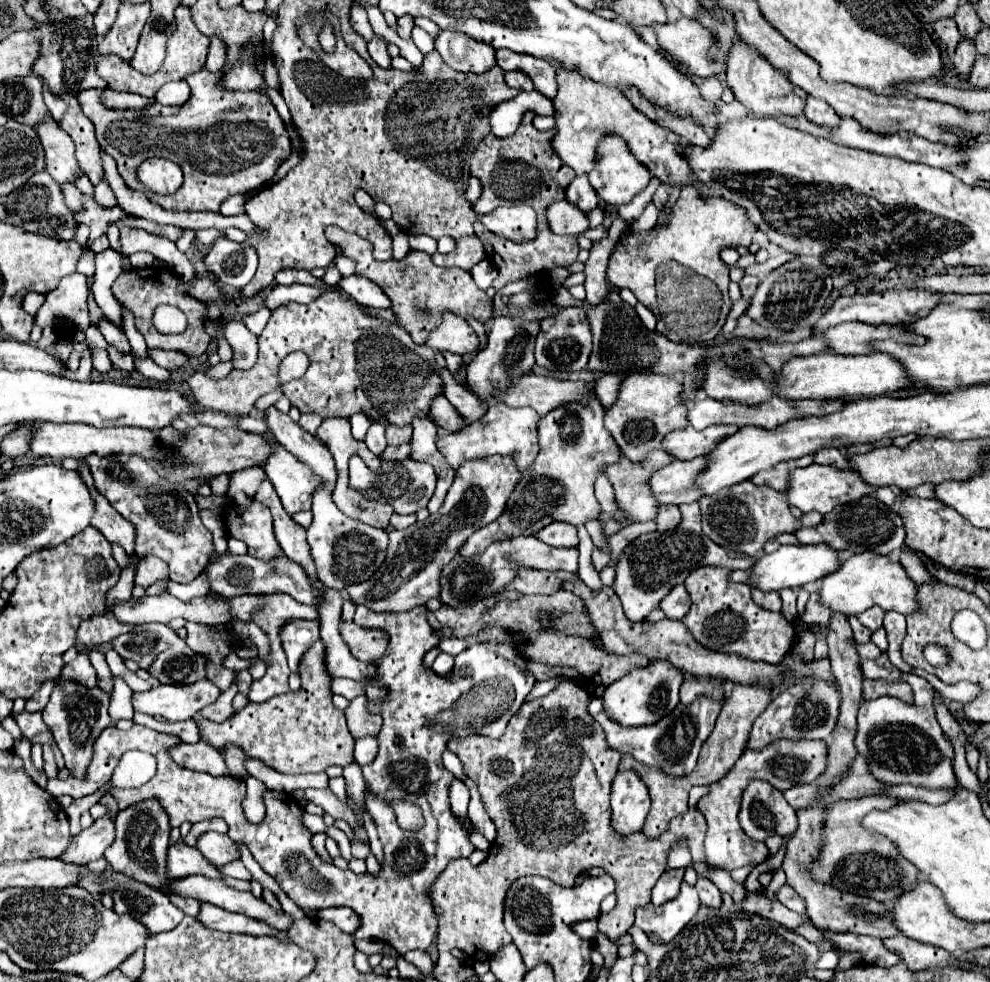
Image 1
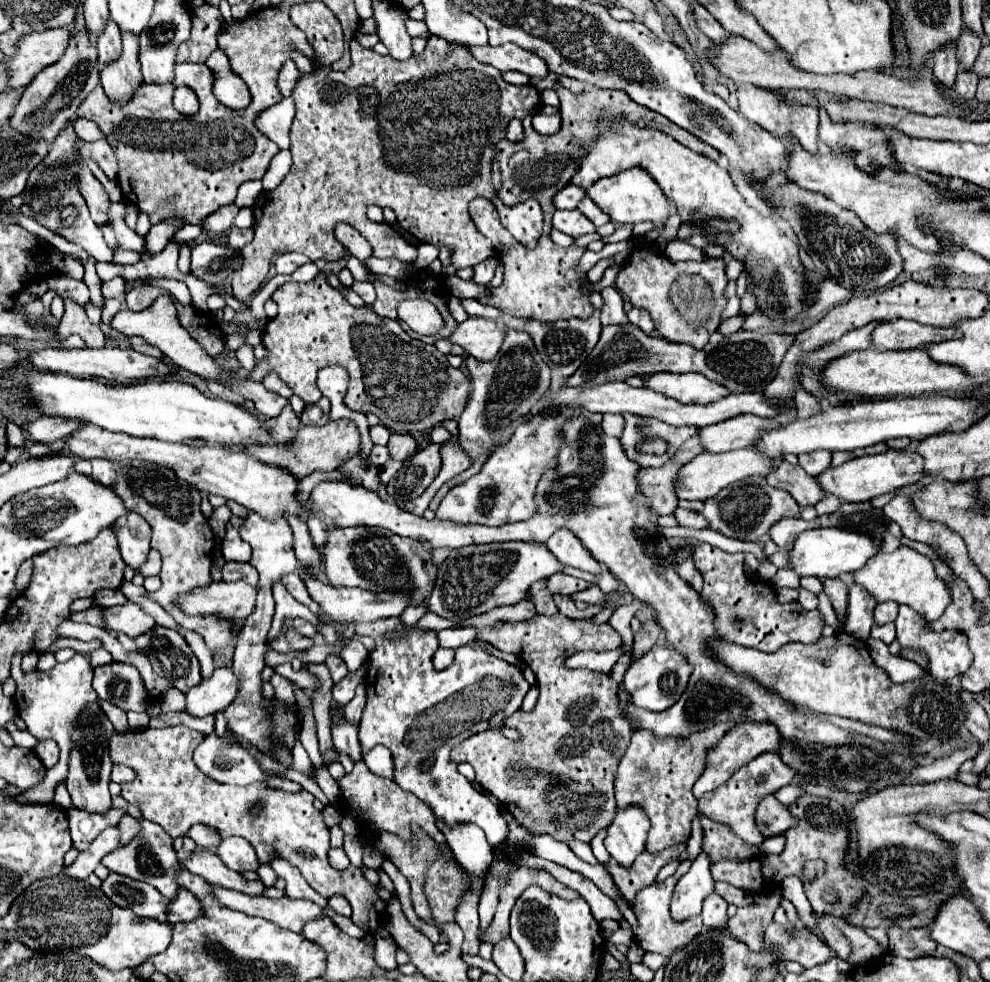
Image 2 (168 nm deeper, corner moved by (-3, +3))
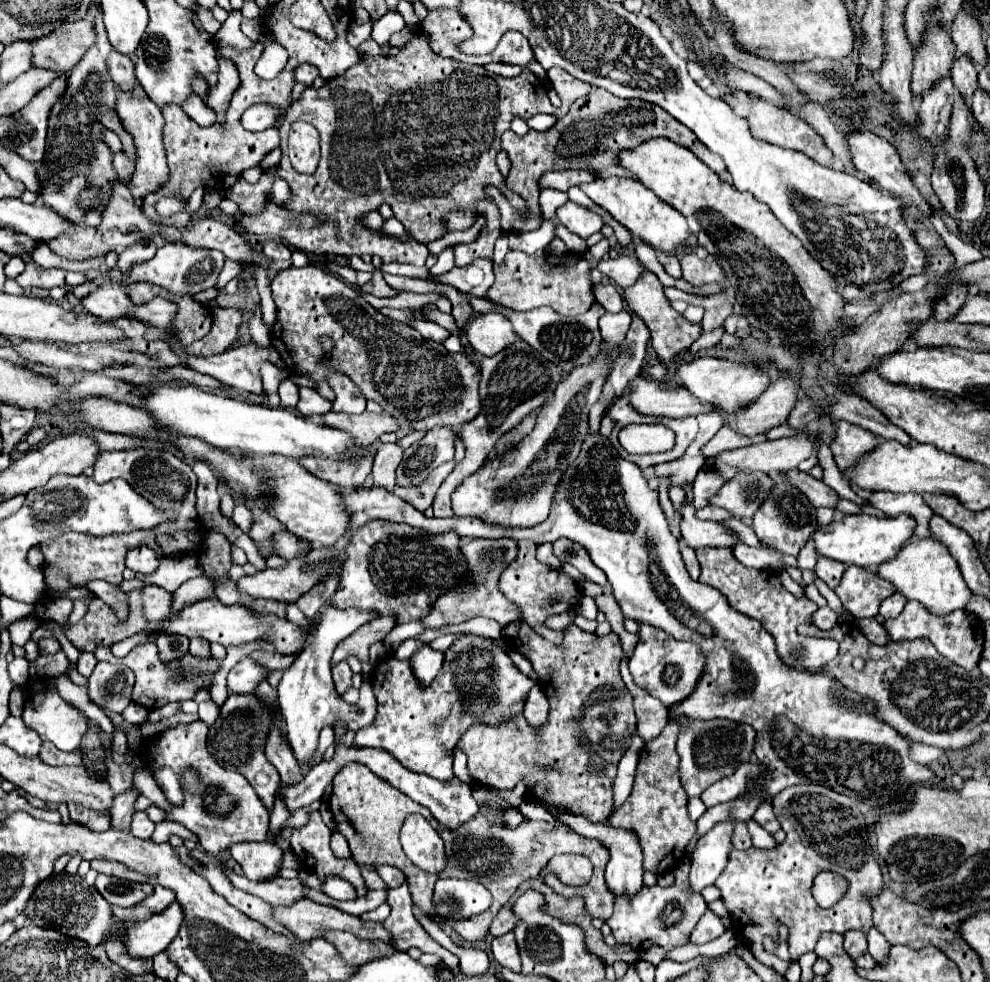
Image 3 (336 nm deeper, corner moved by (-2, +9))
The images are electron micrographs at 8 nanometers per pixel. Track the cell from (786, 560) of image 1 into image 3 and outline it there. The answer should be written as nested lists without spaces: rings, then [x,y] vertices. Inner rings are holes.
[[[843,515],[839,521],[833,521],[825,527],[819,527],[813,533],[815,551],[821,557],[835,559],[845,565],[857,565],[865,569],[875,569],[883,559],[893,559],[897,551],[913,537],[913,519],[907,515],[877,519],[871,515]]]

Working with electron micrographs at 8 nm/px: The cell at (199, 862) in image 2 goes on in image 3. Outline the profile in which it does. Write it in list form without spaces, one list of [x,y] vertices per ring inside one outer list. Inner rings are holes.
[[[219,865],[219,867],[237,889],[257,895],[257,897],[265,899],[267,903],[271,903],[273,907],[289,905],[289,903],[295,903],[297,899],[303,897],[303,885],[299,883],[299,879],[281,879],[277,875],[273,879],[265,879],[265,881],[251,881],[245,875],[237,875],[227,865]]]

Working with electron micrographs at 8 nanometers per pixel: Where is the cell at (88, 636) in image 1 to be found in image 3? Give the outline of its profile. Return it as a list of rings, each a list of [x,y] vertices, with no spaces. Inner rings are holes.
[[[143,587],[143,615],[149,623],[161,621],[169,615],[169,607],[171,607],[171,593],[167,593],[161,587]]]

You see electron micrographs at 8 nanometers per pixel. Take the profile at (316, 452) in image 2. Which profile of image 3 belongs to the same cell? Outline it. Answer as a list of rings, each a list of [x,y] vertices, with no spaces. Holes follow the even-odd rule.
[[[325,413],[323,425],[341,429],[353,437],[357,447],[367,447],[375,441],[379,441],[381,433],[397,431],[399,425],[389,413],[361,413],[361,415],[347,415],[347,413]]]

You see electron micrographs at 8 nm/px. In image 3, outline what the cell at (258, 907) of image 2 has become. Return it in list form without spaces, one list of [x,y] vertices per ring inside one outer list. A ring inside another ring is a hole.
[[[299,899],[295,901],[293,905],[287,905],[287,907],[275,907],[273,909],[273,919],[277,923],[281,923],[285,929],[289,929],[297,939],[313,939],[313,937],[321,937],[323,931],[327,929],[341,929],[341,931],[349,931],[361,939],[373,939],[373,941],[385,941],[391,945],[391,935],[383,929],[381,923],[373,923],[373,921],[363,921],[355,915],[349,915],[349,913],[343,913],[339,911],[337,907],[331,907],[331,905],[321,905],[321,903],[315,903],[311,899]]]

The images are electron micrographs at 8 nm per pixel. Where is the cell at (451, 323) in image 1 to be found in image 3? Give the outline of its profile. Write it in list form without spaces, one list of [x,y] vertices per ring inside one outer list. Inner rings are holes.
[[[477,315],[465,325],[465,335],[471,347],[481,355],[495,355],[515,339],[515,331],[503,315]]]

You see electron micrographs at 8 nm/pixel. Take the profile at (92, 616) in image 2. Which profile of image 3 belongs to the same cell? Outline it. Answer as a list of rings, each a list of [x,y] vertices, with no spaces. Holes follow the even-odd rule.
[[[141,589],[129,593],[129,607],[129,621],[119,623],[109,605],[105,605],[101,599],[93,599],[83,619],[69,627],[67,639],[79,651],[93,651],[97,645],[113,645],[143,629],[149,629],[149,623],[141,615]]]

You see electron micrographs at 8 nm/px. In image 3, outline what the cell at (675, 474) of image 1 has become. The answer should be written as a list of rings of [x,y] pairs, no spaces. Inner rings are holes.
[[[799,433],[793,439],[775,439],[775,441],[765,441],[765,443],[755,443],[755,445],[747,445],[741,449],[731,449],[731,451],[723,451],[719,455],[713,457],[713,467],[711,471],[715,471],[721,479],[733,479],[737,473],[751,473],[751,471],[761,471],[761,473],[777,473],[777,471],[787,471],[787,469],[795,469],[801,461],[805,461],[809,455],[813,453],[813,445],[807,439],[807,435]]]

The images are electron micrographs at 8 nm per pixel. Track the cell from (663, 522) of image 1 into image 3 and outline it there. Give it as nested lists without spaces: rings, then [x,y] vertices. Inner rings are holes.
[[[707,505],[703,509],[697,509],[695,515],[699,519],[707,519],[707,521],[727,521],[731,517],[727,511],[721,511],[719,507],[711,507],[711,505]]]

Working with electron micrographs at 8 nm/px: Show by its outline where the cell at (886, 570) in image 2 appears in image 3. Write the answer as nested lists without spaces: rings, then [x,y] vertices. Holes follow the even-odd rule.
[[[937,539],[909,541],[905,547],[899,549],[899,553],[891,561],[879,565],[877,575],[889,581],[901,595],[919,601],[927,611],[933,611],[935,615],[945,615],[955,609],[965,609],[971,597],[971,591],[963,581],[955,559],[949,555],[949,549]]]

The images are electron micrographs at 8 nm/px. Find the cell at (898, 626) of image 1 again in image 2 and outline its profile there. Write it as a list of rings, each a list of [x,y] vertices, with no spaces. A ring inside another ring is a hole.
[[[900,605],[900,613],[896,617],[896,639],[900,641],[900,647],[912,647],[912,649],[924,649],[930,657],[930,673],[938,679],[938,681],[946,681],[952,677],[958,677],[962,673],[966,673],[966,669],[972,665],[972,653],[968,651],[968,637],[962,631],[932,631],[928,621],[914,613],[914,609]]]

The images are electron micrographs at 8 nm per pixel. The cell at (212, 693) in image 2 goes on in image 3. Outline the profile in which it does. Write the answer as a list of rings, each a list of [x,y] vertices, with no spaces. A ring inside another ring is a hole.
[[[245,657],[241,659],[227,675],[227,691],[237,695],[249,695],[257,683],[267,677],[269,671],[261,665],[257,665],[253,659]]]

